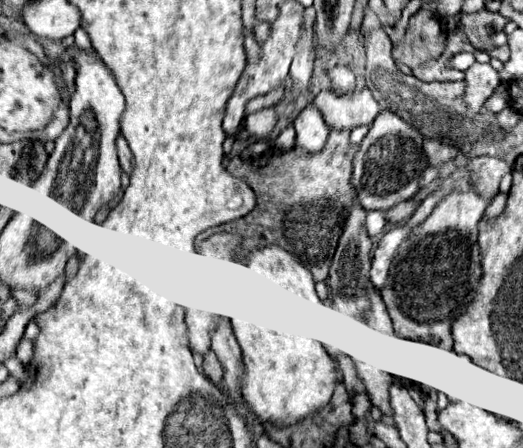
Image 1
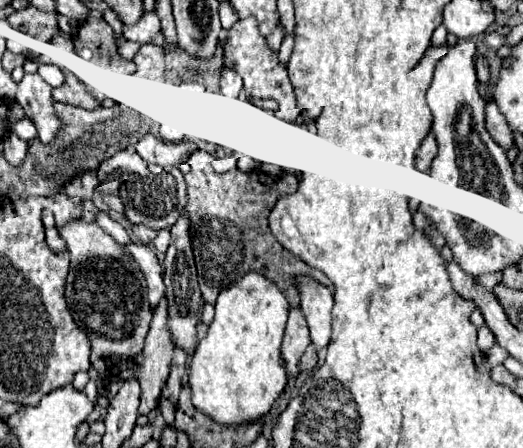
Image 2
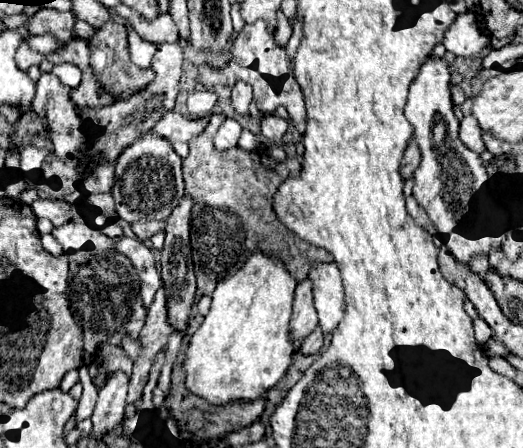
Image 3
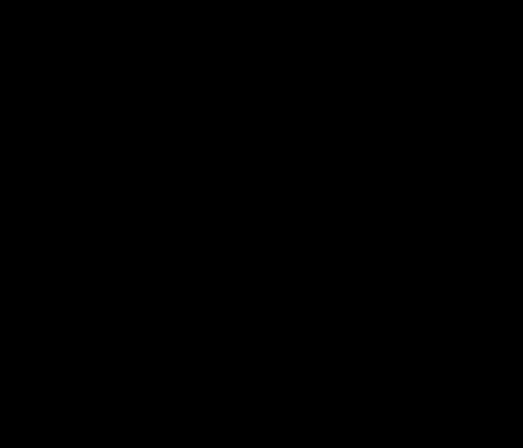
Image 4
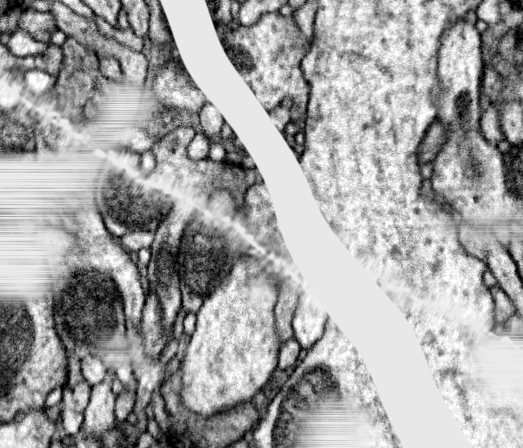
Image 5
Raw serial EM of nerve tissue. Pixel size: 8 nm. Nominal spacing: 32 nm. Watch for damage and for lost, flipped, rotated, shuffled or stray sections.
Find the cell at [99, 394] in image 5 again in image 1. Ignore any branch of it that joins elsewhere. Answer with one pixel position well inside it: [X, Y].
[409, 418]

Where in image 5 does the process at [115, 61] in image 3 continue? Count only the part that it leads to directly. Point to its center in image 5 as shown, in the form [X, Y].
[79, 82]

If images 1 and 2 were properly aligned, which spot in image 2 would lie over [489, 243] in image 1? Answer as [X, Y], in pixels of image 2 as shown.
[57, 269]

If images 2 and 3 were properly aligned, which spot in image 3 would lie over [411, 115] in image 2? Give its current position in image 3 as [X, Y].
[391, 129]

